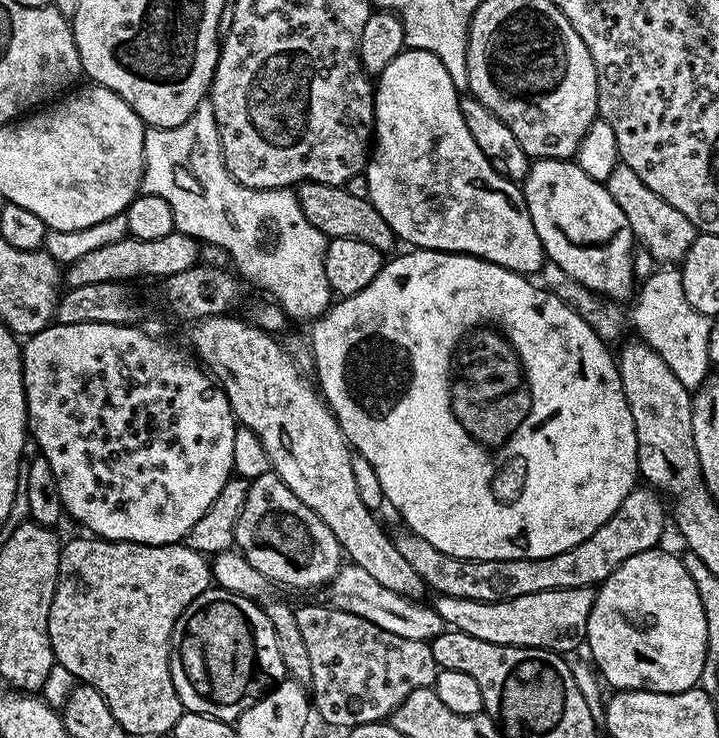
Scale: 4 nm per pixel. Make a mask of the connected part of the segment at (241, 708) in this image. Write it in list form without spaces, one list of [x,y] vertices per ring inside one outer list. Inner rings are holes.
[[[209,586],[194,598],[194,602],[190,602],[190,606],[186,606],[186,610],[182,610],[172,631],[170,674],[185,712],[197,712],[229,722],[239,720],[242,713],[286,676],[282,654],[278,654],[278,638],[274,638],[274,626],[270,618],[266,618],[263,607],[253,597],[234,594],[219,586]]]

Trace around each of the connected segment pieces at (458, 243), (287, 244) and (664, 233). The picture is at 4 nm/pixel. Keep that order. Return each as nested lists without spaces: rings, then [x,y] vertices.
[[[405,47],[404,51],[398,54],[398,58],[394,58],[394,62],[386,66],[386,70],[378,73],[374,80],[374,147],[371,149],[370,159],[366,165],[368,199],[372,201],[378,214],[386,218],[386,226],[390,226],[390,230],[394,230],[397,238],[403,243],[405,240],[408,243],[405,245],[413,249],[429,248],[435,252],[461,252],[464,256],[477,256],[486,262],[494,262],[511,272],[539,273],[546,263],[544,247],[542,238],[538,238],[538,230],[534,230],[534,222],[530,222],[530,210],[526,210],[521,185],[517,181],[502,178],[502,174],[498,174],[494,166],[490,166],[486,154],[478,150],[478,142],[474,142],[470,130],[466,130],[466,122],[462,118],[460,109],[460,98],[461,93],[454,86],[450,74],[446,74],[446,66],[442,66],[438,57],[426,50]]]
[[[211,103],[197,104],[194,114],[173,128],[149,127],[144,134],[144,177],[140,179],[140,192],[164,198],[173,210],[175,231],[193,236],[197,242],[222,246],[229,252],[235,271],[245,281],[272,292],[271,299],[279,304],[289,321],[317,320],[328,311],[334,300],[330,282],[326,282],[324,255],[329,237],[322,235],[318,226],[302,214],[295,191],[286,188],[247,188],[226,170],[218,126],[212,115]]]
[[[619,162],[610,170],[610,178],[606,182],[606,187],[610,198],[622,206],[622,214],[626,214],[626,222],[630,222],[630,230],[633,237],[638,241],[639,247],[643,251],[652,255],[653,261],[664,266],[672,266],[683,260],[685,254],[690,250],[690,246],[696,241],[698,229],[682,214],[682,210],[674,210],[666,202],[666,198],[658,198],[630,166]]]

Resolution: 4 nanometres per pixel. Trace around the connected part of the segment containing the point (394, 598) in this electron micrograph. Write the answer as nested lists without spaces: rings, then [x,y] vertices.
[[[351,562],[345,563],[336,571],[336,577],[326,586],[327,603],[338,610],[346,610],[346,614],[358,614],[358,618],[366,618],[366,622],[374,622],[374,626],[398,634],[398,638],[414,638],[431,641],[446,630],[444,619],[438,615],[431,603],[424,604],[420,600],[411,600],[402,594],[394,594],[394,590],[386,590],[377,580],[370,578],[362,566]]]

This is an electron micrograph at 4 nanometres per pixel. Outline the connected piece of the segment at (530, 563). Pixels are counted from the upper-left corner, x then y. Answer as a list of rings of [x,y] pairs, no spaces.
[[[637,486],[633,488],[630,494],[626,494],[626,498],[622,502],[622,506],[618,506],[618,510],[613,514],[609,520],[602,526],[598,526],[598,530],[594,530],[594,534],[590,534],[590,538],[586,538],[582,542],[578,542],[578,546],[570,546],[568,552],[562,554],[550,554],[550,558],[510,558],[509,560],[463,560],[462,558],[454,558],[450,554],[442,554],[442,550],[434,550],[434,546],[430,546],[430,542],[426,542],[422,538],[413,536],[411,534],[405,535],[402,551],[406,562],[410,562],[410,566],[414,566],[414,570],[418,570],[418,574],[425,578],[430,578],[430,588],[433,593],[442,596],[453,596],[454,598],[470,598],[478,602],[502,602],[510,598],[522,598],[522,594],[542,594],[542,590],[562,590],[563,588],[590,588],[599,586],[604,583],[606,578],[610,578],[610,574],[614,574],[614,570],[618,570],[618,566],[622,566],[622,562],[626,562],[626,558],[634,558],[634,554],[642,554],[646,550],[657,547],[661,542],[660,539],[664,536],[664,508],[666,512],[666,504],[663,499],[651,487]]]

